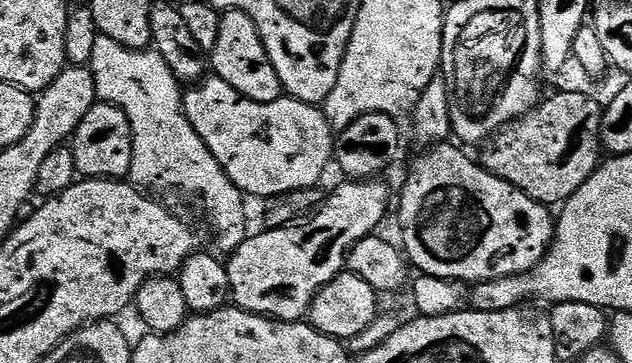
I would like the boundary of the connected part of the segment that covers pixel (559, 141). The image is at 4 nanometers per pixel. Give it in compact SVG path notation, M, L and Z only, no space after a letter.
M564 91L552 96L550 99L546 98L534 109L530 111L525 117L519 118L517 121L510 122L506 125L502 125L501 128L493 134L492 137L487 138L485 143L481 146L481 153L478 154L479 164L483 168L489 170L490 173L496 174L500 178L504 178L506 181L512 183L517 189L524 191L534 201L538 201L547 207L554 207L554 204L562 205L567 201L579 188L583 185L586 177L595 172L602 161L602 148L601 148L601 131L602 131L602 115L604 109L603 106L586 93L580 91Z

